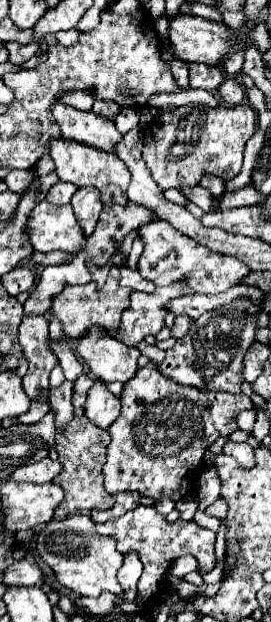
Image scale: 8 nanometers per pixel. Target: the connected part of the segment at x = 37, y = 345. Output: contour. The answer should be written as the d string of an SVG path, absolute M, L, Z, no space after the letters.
M27 315L19 327L19 343L29 361L29 371L23 377L23 389L31 399L47 399L49 373L59 363L51 351L49 321L43 315Z

